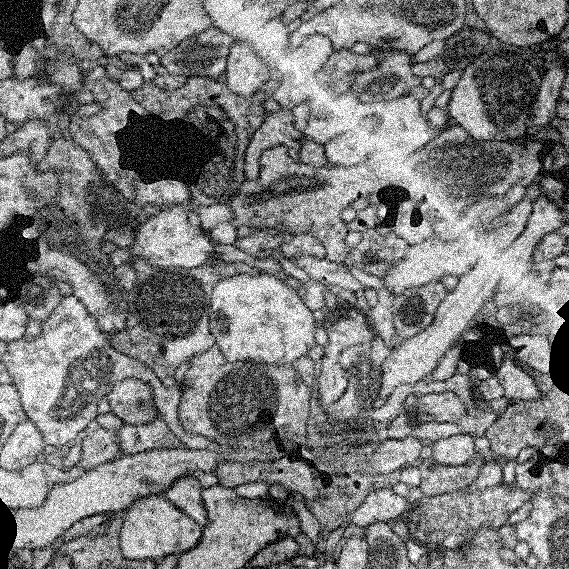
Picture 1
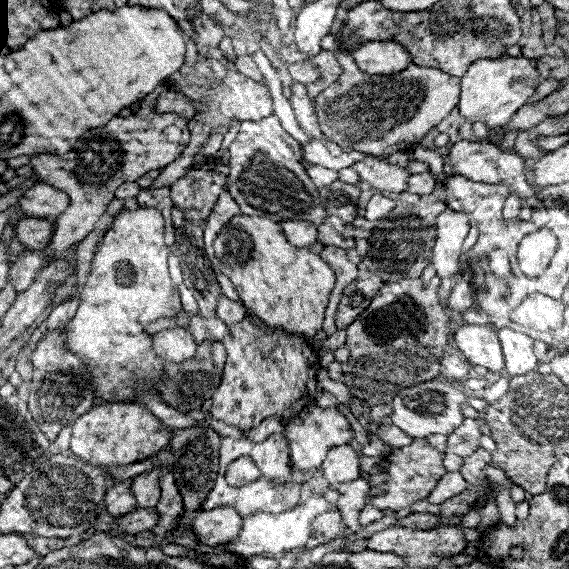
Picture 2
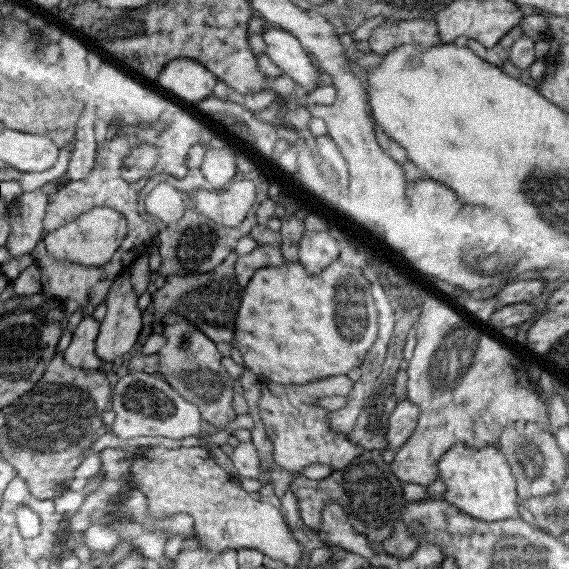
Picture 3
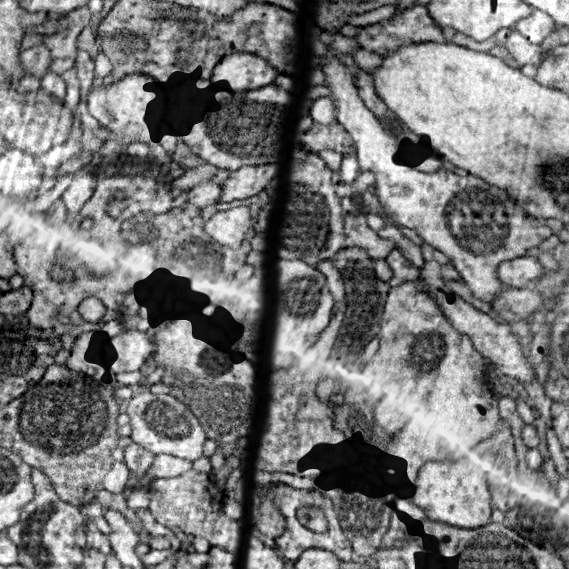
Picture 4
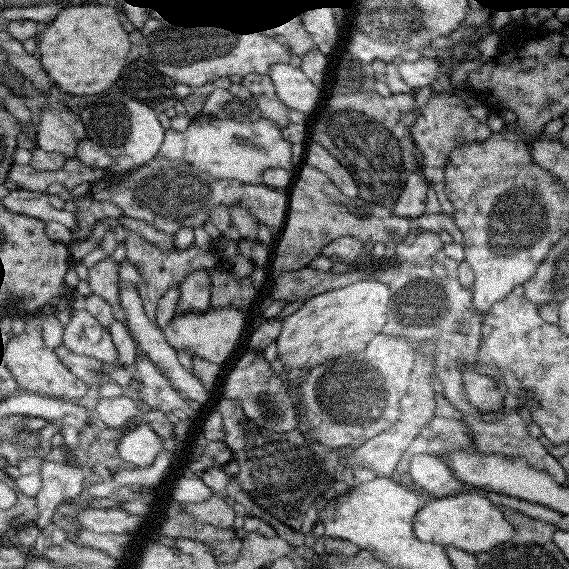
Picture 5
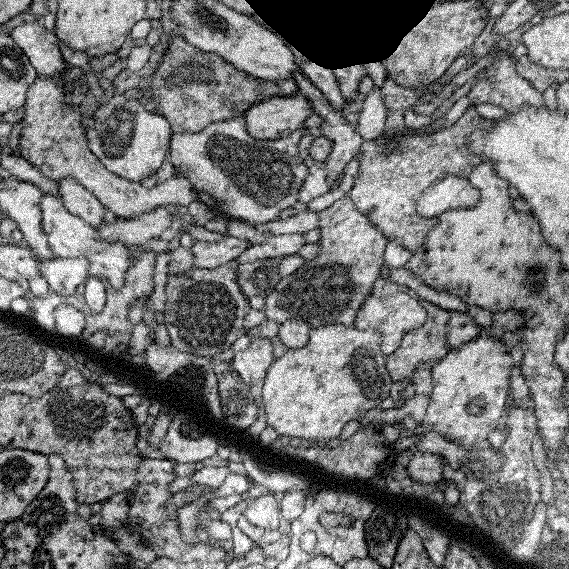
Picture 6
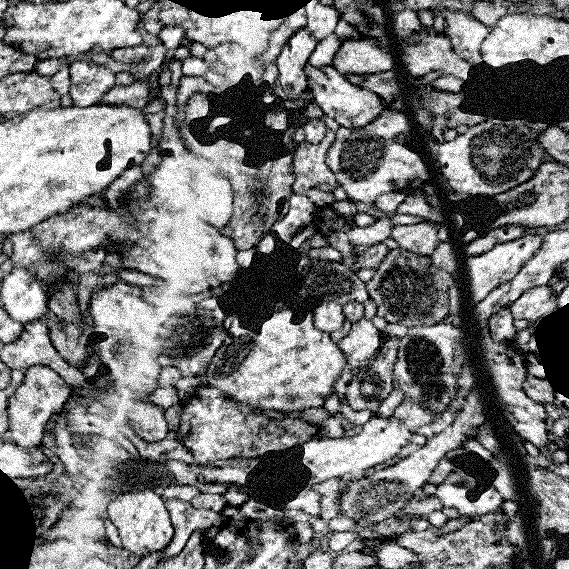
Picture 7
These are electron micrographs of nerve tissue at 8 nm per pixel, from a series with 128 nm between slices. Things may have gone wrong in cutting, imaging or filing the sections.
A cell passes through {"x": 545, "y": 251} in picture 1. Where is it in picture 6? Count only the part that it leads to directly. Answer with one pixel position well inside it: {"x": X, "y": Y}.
{"x": 10, "y": 261}

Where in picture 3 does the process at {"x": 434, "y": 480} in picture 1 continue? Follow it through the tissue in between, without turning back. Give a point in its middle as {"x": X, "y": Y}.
{"x": 46, "y": 430}

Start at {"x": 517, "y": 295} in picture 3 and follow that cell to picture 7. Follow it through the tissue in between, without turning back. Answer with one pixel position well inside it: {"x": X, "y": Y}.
{"x": 19, "y": 295}

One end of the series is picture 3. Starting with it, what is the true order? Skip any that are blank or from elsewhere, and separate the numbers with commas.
3, 4, 2, 6, 7, 1, 5

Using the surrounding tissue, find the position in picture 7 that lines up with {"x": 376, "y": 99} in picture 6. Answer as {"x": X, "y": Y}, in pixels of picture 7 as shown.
{"x": 272, "y": 71}

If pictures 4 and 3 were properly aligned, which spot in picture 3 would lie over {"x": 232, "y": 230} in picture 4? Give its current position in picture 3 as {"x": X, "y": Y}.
{"x": 236, "y": 206}

